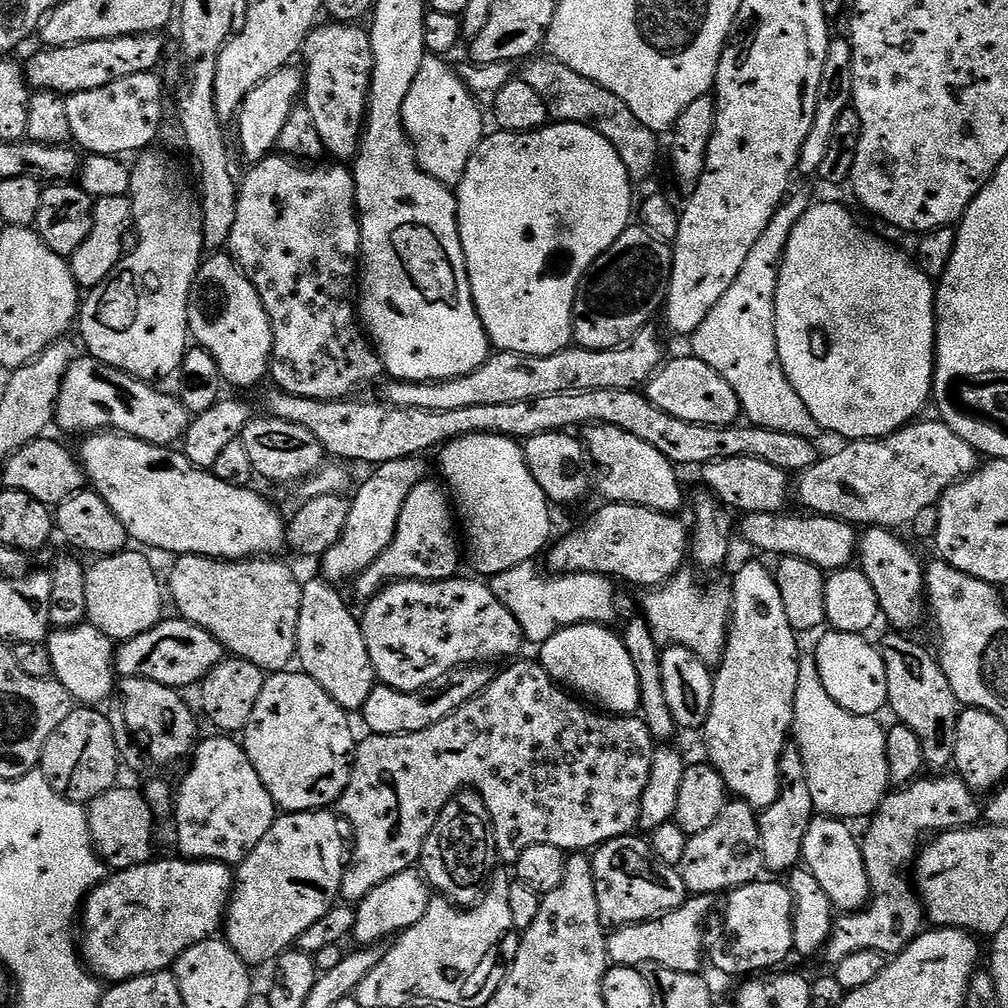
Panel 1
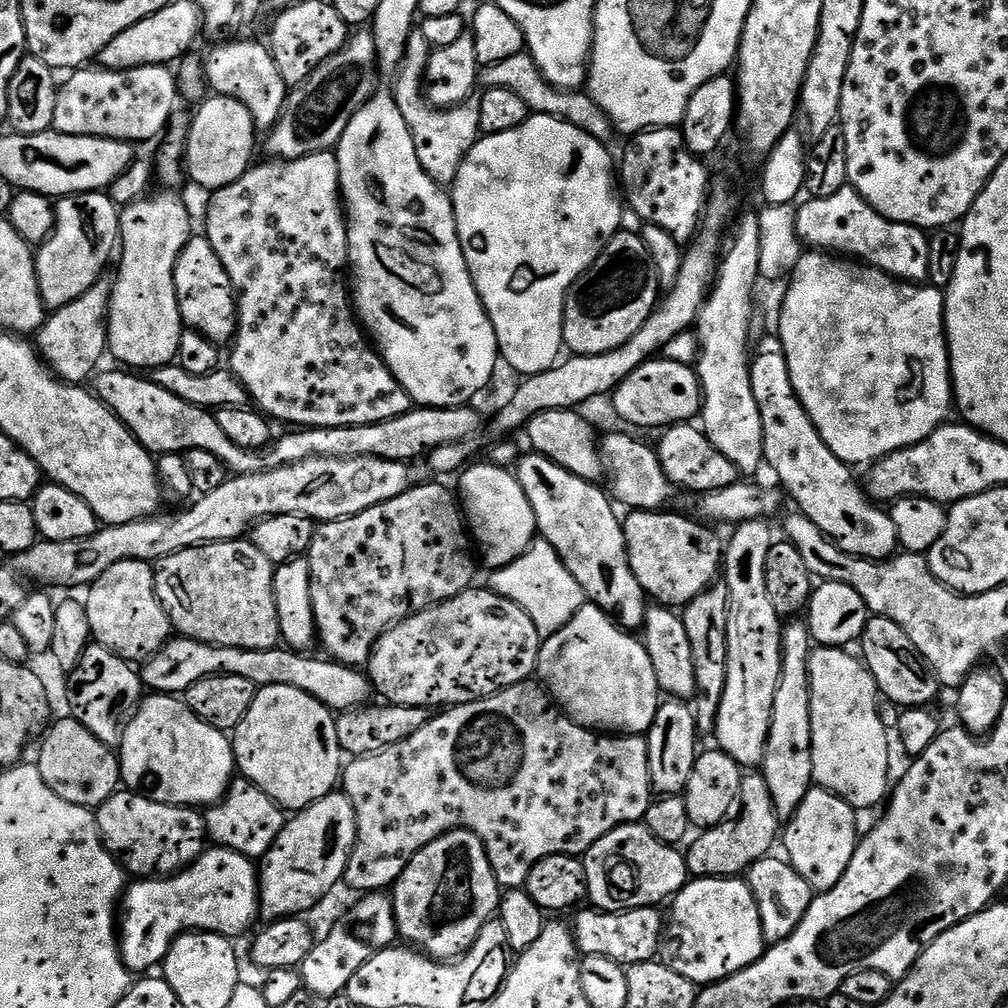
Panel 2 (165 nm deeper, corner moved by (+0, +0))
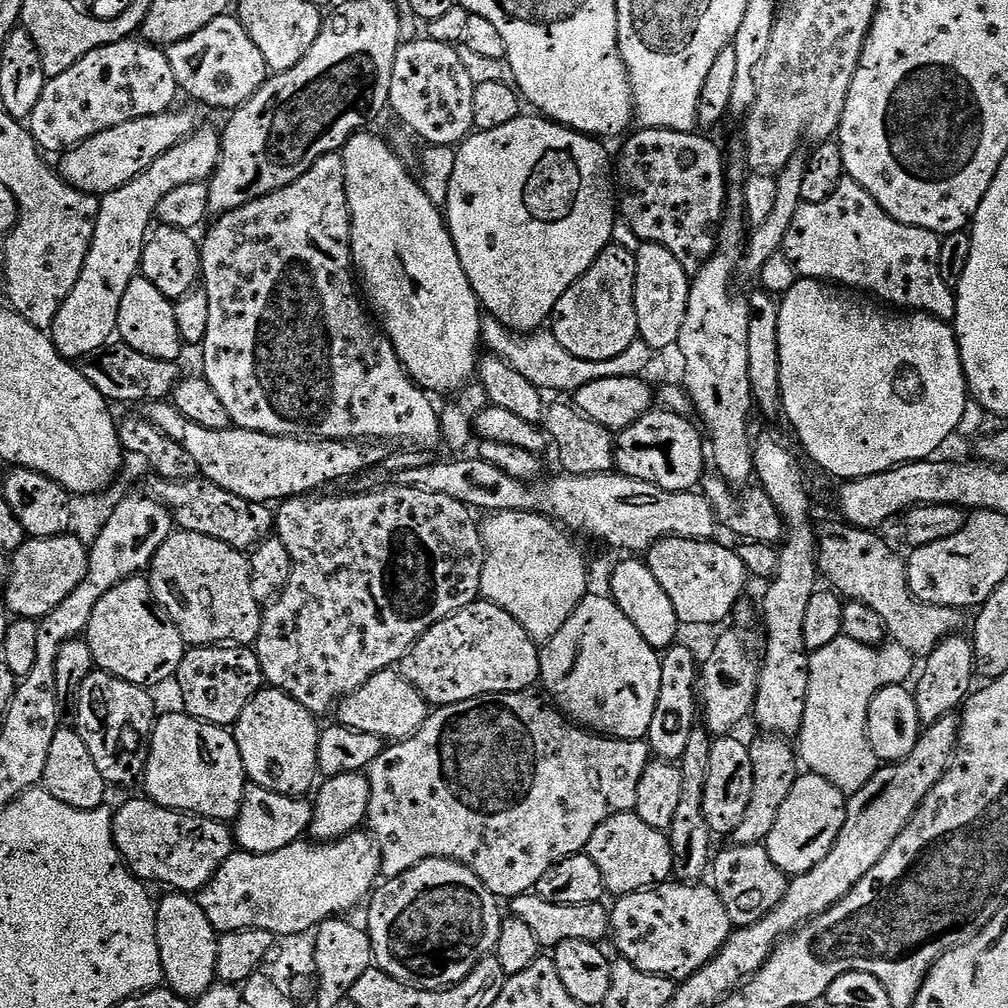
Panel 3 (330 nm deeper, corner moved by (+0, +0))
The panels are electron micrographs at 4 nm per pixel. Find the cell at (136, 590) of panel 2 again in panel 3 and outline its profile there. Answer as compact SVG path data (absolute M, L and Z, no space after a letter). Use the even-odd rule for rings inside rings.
M143 575L123 580L114 590L102 594L102 602L90 614L86 639L99 671L141 686L171 681L186 651L178 626L156 600L151 584Z

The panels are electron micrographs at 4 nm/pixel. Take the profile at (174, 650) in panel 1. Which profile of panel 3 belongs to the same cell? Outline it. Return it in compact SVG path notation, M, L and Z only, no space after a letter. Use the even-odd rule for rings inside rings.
M389 670L374 674L358 690L354 690L349 696L345 696L338 705L339 712L339 723L343 727L352 728L362 734L380 736L386 742L395 742L404 740L407 736L413 736L422 727L424 719L430 714L430 705L428 701L422 698L422 694L418 690L414 690L414 686L410 686L410 682L405 676L401 676L399 671Z

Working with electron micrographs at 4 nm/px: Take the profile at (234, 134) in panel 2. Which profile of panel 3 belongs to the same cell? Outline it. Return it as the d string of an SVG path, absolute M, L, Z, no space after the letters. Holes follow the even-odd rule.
M197 127L181 144L166 150L166 154L162 154L162 158L155 160L146 171L100 200L94 238L86 254L82 274L78 274L74 290L70 290L66 302L62 302L62 310L58 310L50 329L52 345L65 360L83 361L85 356L105 347L117 335L116 323L122 298L130 282L137 279L140 272L140 259L146 237L154 224L156 208L170 190L178 190L178 186L186 186L190 182L211 180L220 161L220 137L217 129L215 132L212 128Z

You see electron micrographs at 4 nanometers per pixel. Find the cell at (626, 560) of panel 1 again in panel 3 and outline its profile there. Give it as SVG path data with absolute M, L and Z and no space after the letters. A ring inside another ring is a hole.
M668 536L653 544L646 553L648 569L658 578L658 586L666 590L681 625L720 624L736 611L744 587L750 583L746 566L735 547L727 548L711 540L687 540Z

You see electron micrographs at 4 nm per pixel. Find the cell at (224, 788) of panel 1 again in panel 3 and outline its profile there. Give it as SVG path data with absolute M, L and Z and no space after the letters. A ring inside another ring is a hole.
M251 782L245 783L242 806L234 821L234 840L243 851L274 854L282 846L290 846L312 827L312 804L307 799L283 796Z

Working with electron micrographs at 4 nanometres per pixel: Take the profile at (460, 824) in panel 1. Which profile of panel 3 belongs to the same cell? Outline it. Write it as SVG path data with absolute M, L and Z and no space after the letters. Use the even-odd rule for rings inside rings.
M434 858L424 860L418 866L406 870L398 878L384 880L371 893L367 901L368 924L366 931L372 940L372 955L375 967L390 978L422 990L438 991L439 988L453 988L461 984L478 966L483 956L496 951L502 913L497 897L471 870L457 860Z

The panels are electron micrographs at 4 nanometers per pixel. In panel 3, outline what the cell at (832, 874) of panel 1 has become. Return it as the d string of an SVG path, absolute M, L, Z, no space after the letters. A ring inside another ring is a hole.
M811 774L797 775L794 790L790 790L790 798L782 802L778 818L774 821L774 830L770 830L766 841L770 858L774 858L774 866L778 866L789 877L814 870L814 866L818 866L818 862L830 854L846 822L847 809L845 793L826 782L826 778Z

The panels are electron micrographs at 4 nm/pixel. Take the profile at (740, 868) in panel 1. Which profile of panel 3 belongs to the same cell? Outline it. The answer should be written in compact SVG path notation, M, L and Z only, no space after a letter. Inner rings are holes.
M760 734L756 741L748 744L750 763L754 766L754 794L750 794L750 806L746 806L746 815L738 828L731 834L733 845L764 844L770 830L774 830L774 821L778 818L778 810L786 798L790 798L790 790L794 790L794 782L798 775L798 752L792 748L787 739L775 734Z

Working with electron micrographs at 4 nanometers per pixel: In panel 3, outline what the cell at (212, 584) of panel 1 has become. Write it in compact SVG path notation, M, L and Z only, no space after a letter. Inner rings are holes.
M173 530L170 538L166 538L162 546L158 546L158 554L154 554L146 579L152 586L156 600L168 611L169 618L178 626L185 645L199 646L229 642L237 646L255 645L260 629L262 604L254 598L252 565L245 553L206 534Z

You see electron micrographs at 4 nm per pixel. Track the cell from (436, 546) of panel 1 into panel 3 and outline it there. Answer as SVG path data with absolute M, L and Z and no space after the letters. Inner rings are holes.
M407 486L395 487L380 488L377 492L360 492L357 496L321 495L319 498L313 498L311 495L293 496L292 499L283 501L275 509L274 532L290 554L292 569L288 585L281 588L275 599L263 609L254 651L262 666L262 674L267 687L285 692L290 698L294 698L294 702L306 706L306 710L310 710L317 718L323 718L331 708L333 711L345 696L358 690L374 674L395 669L405 654L418 642L418 638L422 638L422 634L426 634L426 630L430 630L430 626L434 626L458 610L470 606L480 596L480 583L482 582L486 553L484 534L478 520L476 524L475 518L472 517L475 516L473 509L446 494L434 494Z

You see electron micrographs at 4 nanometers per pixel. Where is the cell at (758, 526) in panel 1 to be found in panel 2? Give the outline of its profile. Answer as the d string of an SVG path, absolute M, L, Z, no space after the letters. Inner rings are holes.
M612 432L602 440L602 455L607 475L612 476L610 496L617 505L625 504L625 509L641 512L654 512L669 507L674 493L674 485L666 478L662 470L659 451L636 436L627 436L624 432Z

